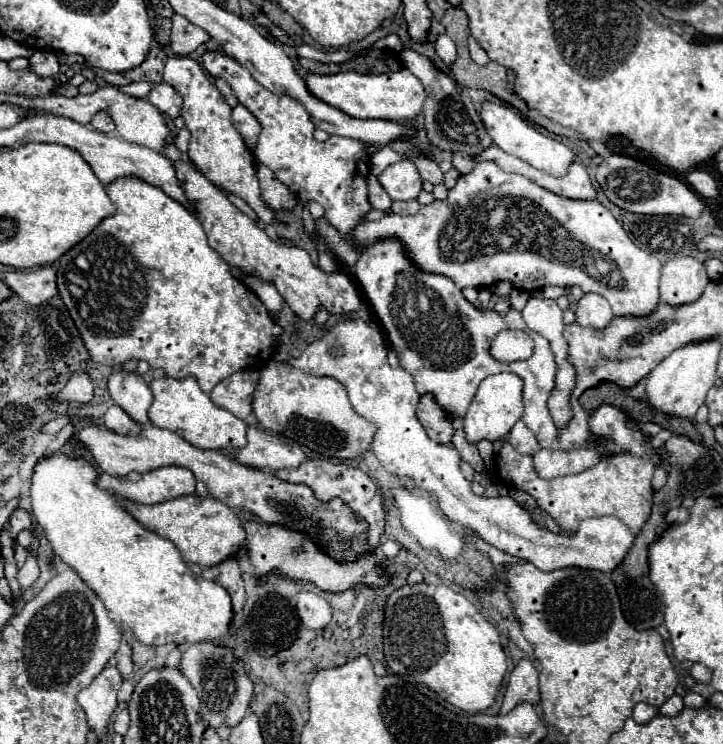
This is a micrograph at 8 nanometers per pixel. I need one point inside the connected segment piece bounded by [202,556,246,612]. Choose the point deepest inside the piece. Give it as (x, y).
(227, 573)

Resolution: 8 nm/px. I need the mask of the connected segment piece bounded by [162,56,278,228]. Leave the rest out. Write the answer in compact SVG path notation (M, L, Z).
M170 56L166 60L162 82L172 84L172 88L176 88L182 94L184 104L180 116L184 118L184 126L190 130L188 158L194 164L194 168L200 170L222 192L230 192L248 202L248 206L258 216L256 224L260 224L260 228L276 224L278 222L276 214L266 206L260 194L260 182L256 178L256 160L250 148L244 144L242 134L234 128L230 118L232 108L226 104L208 72L188 56Z

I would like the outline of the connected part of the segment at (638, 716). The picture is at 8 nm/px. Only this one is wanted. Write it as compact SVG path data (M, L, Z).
M640 702L640 704L636 704L632 718L634 718L638 724L644 724L644 722L652 720L656 714L658 714L658 708L652 708L650 704L644 704L644 702Z

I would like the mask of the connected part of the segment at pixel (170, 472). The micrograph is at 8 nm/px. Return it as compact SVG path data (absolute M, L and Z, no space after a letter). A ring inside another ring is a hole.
M164 466L152 472L146 472L138 482L122 482L110 474L100 474L96 484L104 490L112 490L116 496L130 498L138 504L158 504L178 496L194 494L196 478L188 468Z

